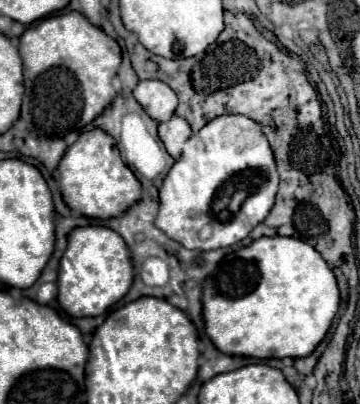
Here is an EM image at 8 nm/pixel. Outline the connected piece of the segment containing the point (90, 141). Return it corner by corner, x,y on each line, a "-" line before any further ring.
89,129
79,135
79,139
65,151
63,159
57,167
61,181
59,189
63,193
63,201
83,213
85,217
95,219
111,219
129,209
135,201
141,199
141,183
133,175
133,171
123,163
115,139
103,129

